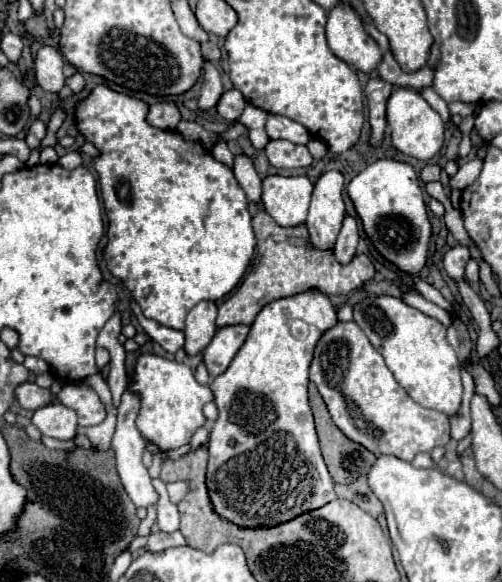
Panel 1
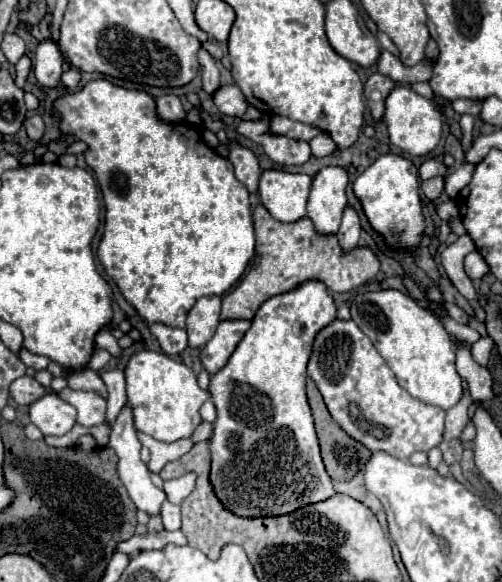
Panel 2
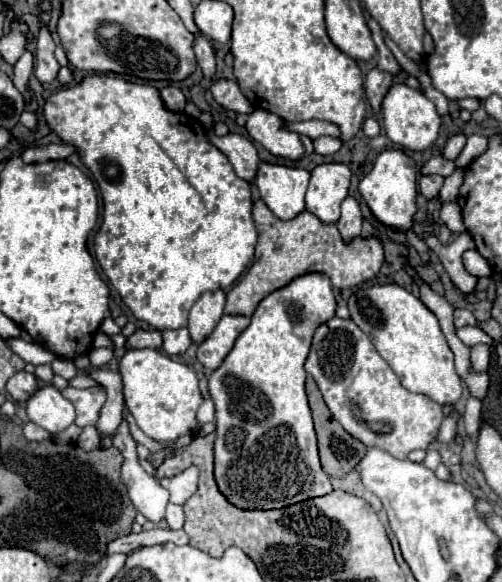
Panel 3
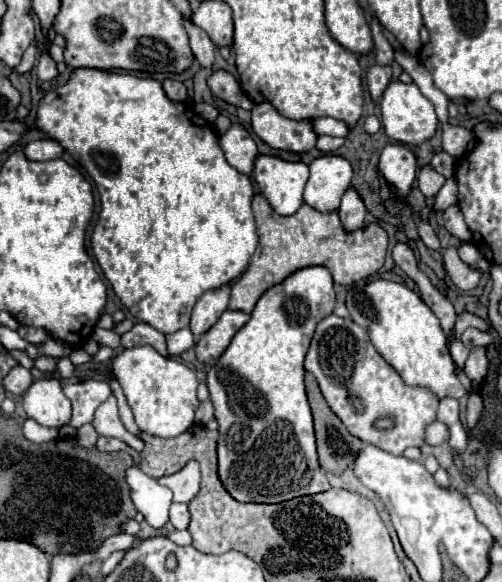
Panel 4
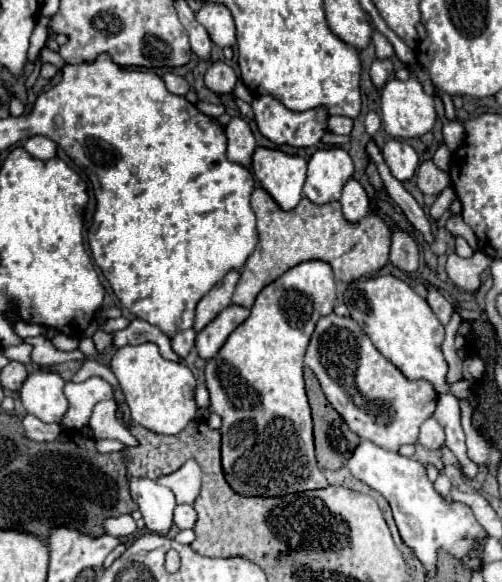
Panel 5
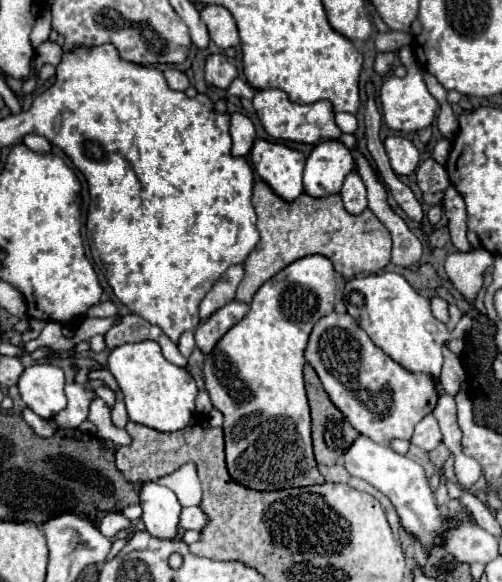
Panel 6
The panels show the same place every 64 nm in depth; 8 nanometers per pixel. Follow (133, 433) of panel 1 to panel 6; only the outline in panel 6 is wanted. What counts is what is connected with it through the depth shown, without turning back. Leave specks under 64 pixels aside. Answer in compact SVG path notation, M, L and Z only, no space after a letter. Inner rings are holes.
M144 482L140 492L142 520L146 530L158 540L174 540L180 528L182 506L170 488L158 482Z

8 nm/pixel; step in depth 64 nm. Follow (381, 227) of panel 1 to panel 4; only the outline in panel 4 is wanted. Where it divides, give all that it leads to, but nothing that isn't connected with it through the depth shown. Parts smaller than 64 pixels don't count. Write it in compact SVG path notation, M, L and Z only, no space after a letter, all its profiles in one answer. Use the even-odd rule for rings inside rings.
M388 144L378 162L378 172L388 184L394 184L400 196L408 196L410 186L416 178L416 156L406 144Z

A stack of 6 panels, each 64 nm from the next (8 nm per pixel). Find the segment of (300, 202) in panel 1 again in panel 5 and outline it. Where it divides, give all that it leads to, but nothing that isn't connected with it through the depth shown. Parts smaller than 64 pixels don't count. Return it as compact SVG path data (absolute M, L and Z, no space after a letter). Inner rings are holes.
M258 146L252 156L252 170L280 208L292 210L300 202L306 178L306 160L302 156Z

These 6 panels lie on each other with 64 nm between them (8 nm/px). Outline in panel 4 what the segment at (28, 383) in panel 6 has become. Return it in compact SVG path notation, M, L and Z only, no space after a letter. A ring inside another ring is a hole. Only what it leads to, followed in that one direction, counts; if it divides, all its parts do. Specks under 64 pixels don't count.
M52 376L34 380L22 396L22 406L38 424L54 428L62 428L72 414L70 400L64 396L60 380Z

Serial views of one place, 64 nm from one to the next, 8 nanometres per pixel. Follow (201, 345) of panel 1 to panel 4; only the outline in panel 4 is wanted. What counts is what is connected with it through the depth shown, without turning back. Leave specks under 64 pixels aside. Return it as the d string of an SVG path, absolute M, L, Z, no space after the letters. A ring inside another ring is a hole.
M230 284L208 290L206 294L200 296L200 300L192 310L190 320L190 330L194 332L194 336L204 334L220 318L220 314L228 308L228 300L230 300Z

